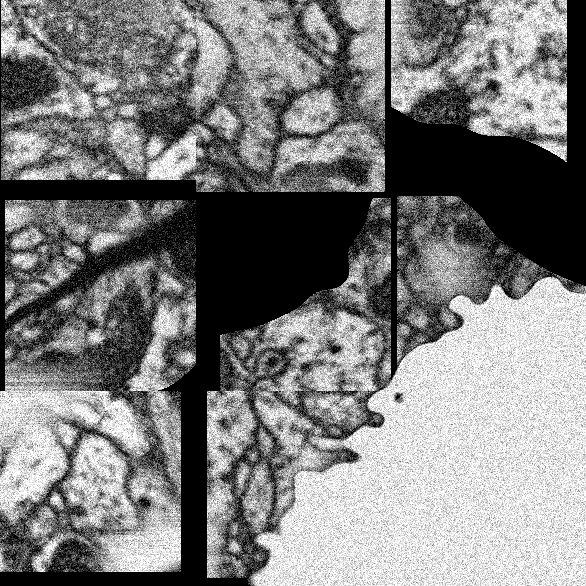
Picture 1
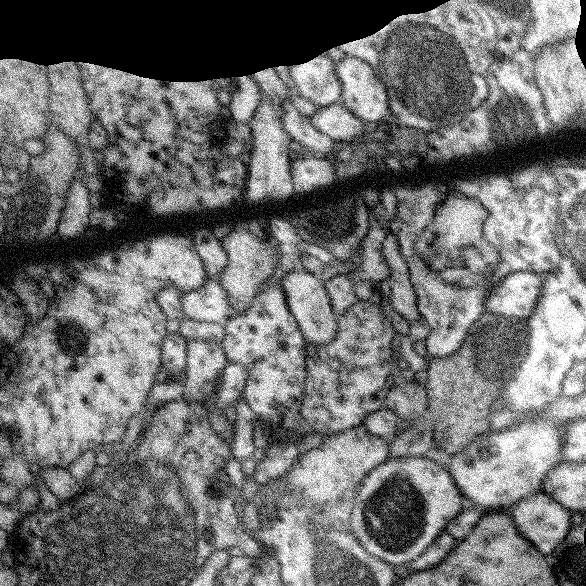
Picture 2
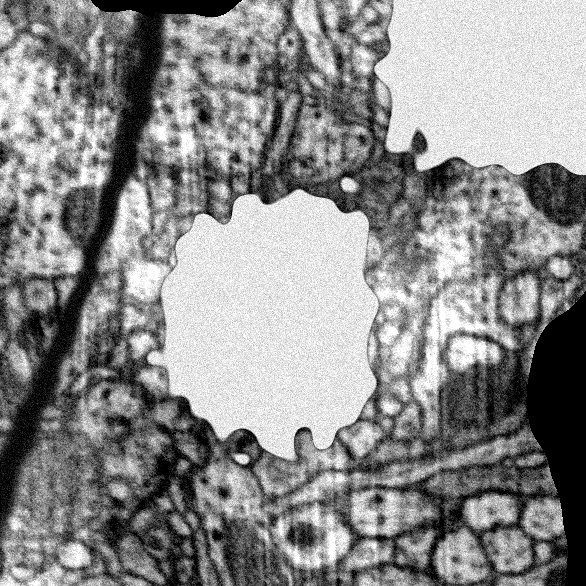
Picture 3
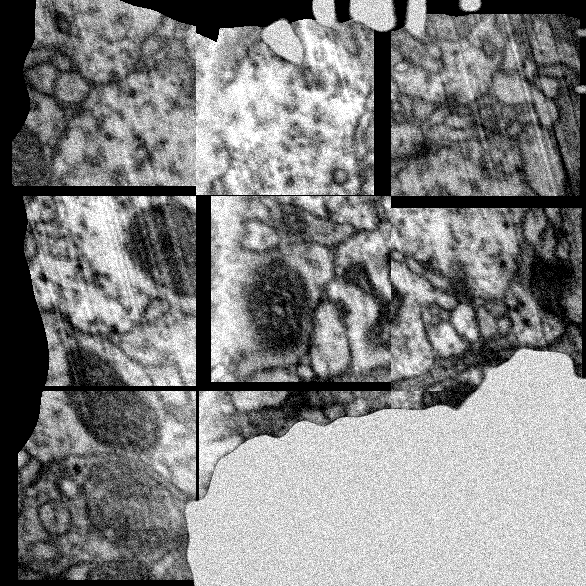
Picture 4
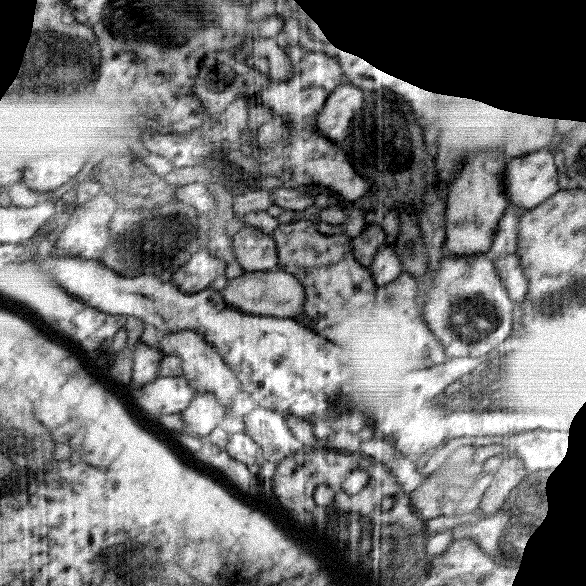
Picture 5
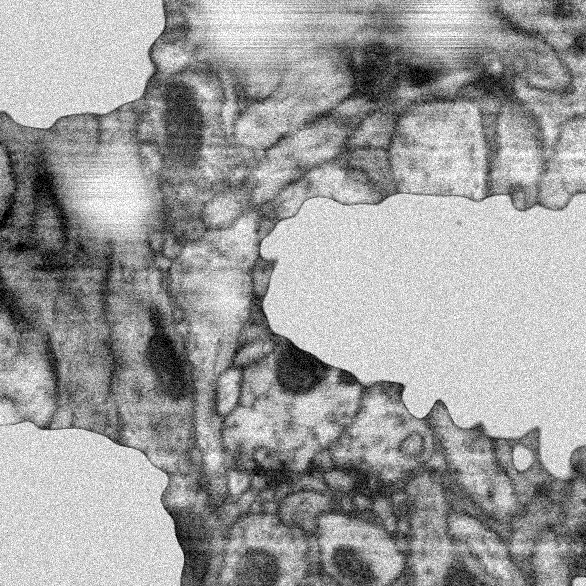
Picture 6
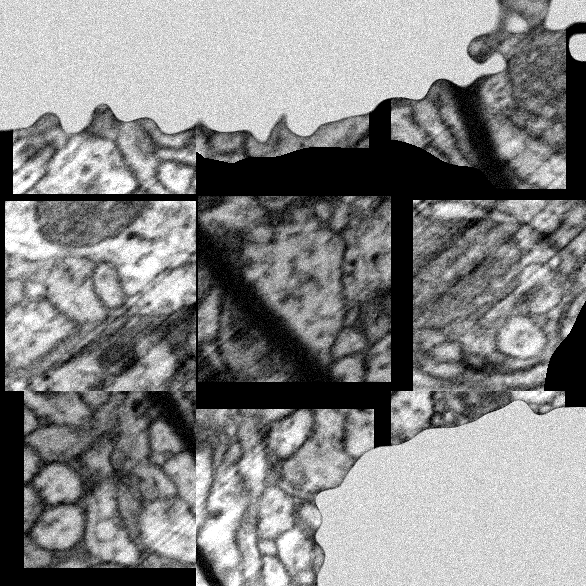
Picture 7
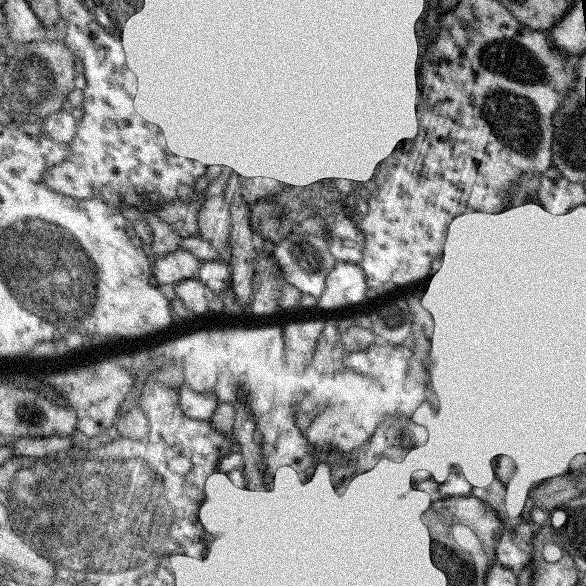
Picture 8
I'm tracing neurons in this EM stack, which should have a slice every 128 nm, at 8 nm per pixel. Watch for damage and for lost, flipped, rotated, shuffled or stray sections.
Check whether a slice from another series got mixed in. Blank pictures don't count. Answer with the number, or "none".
6

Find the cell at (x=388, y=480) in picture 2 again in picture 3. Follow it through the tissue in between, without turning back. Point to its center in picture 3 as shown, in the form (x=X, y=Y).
(x=309, y=538)

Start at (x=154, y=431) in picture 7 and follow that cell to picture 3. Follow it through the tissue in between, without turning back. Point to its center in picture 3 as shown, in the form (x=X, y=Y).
(x=361, y=436)

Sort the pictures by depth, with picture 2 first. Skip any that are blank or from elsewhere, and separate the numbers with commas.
2, 5, 3, 8, 7, 1, 4

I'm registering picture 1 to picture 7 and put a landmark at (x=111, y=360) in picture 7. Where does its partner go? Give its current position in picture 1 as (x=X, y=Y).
(x=6, y=85)

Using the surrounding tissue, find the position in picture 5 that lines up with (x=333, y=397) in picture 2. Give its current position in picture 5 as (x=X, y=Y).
(x=338, y=315)

